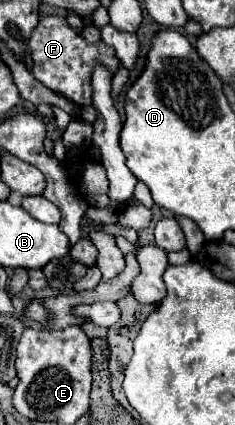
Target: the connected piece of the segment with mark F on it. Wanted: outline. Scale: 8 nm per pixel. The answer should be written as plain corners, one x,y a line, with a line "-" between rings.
47,16
41,18
37,28
33,30
31,38
29,38
29,46
33,52
33,76
43,82
47,88
51,88
53,92
59,92
67,98
71,98
75,104
85,106
91,104
91,72
95,68
95,64
105,64
111,72
117,70
117,56
115,56
115,48
107,46
105,42
97,42
97,44
87,44
81,34
73,32
65,18
55,18
55,16

